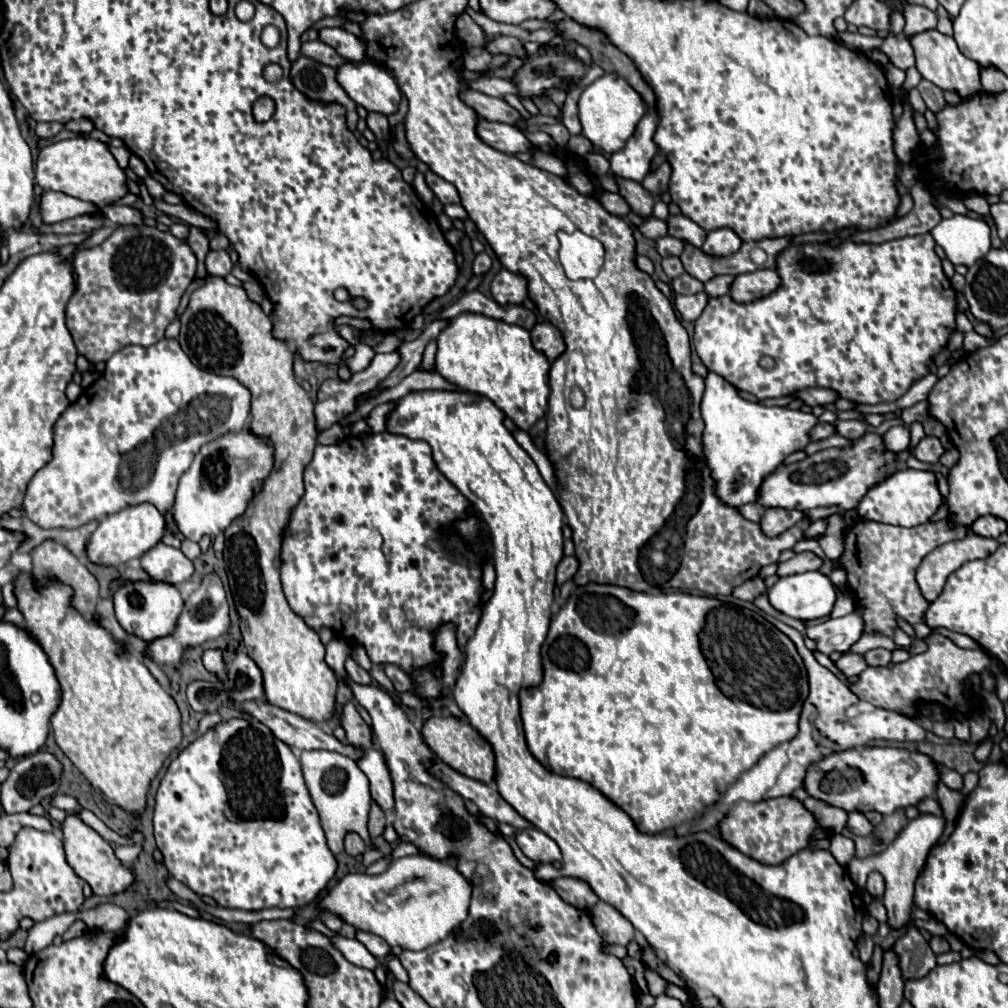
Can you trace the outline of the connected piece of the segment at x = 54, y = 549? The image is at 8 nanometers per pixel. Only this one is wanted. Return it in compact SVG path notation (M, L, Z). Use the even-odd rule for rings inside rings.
M44 540L30 552L30 556L34 560L32 574L40 584L48 582L48 578L62 580L74 588L74 608L84 616L94 616L98 602L98 582L66 546L54 540Z

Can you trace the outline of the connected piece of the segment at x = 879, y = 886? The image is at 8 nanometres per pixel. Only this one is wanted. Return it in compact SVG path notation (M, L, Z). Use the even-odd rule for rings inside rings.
M870 872L870 874L868 874L866 888L868 888L868 892L870 892L874 898L882 898L882 894L884 894L884 878L882 878L878 872Z

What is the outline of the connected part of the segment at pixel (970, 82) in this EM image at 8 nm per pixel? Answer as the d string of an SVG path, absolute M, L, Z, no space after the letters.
M924 30L910 36L908 40L914 48L916 68L922 74L922 78L934 82L942 90L956 90L962 98L972 96L972 92L980 90L980 66L958 50L958 44L954 42L952 36L946 36L938 30Z

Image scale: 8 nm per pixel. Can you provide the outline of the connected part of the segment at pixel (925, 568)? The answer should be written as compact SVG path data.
M968 532L962 540L952 540L932 550L930 554L924 556L924 560L916 570L916 582L922 596L928 602L934 602L940 596L946 578L954 570L958 570L962 564L970 560L988 558L990 554L994 554L996 548L998 548L996 540Z

